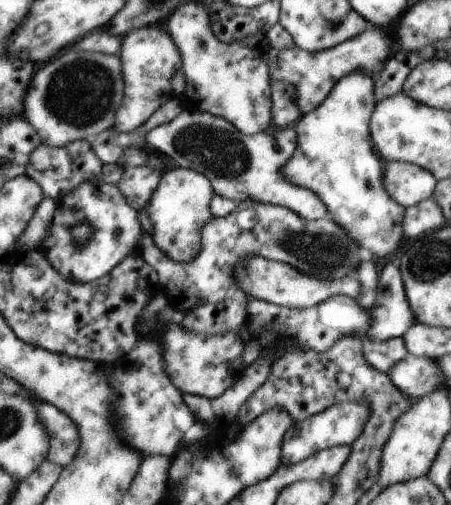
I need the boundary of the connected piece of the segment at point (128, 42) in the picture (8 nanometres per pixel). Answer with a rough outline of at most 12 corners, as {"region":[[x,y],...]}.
{"region":[[166,29],[120,39],[123,98],[112,128],[144,124],[173,97],[182,54]]}

